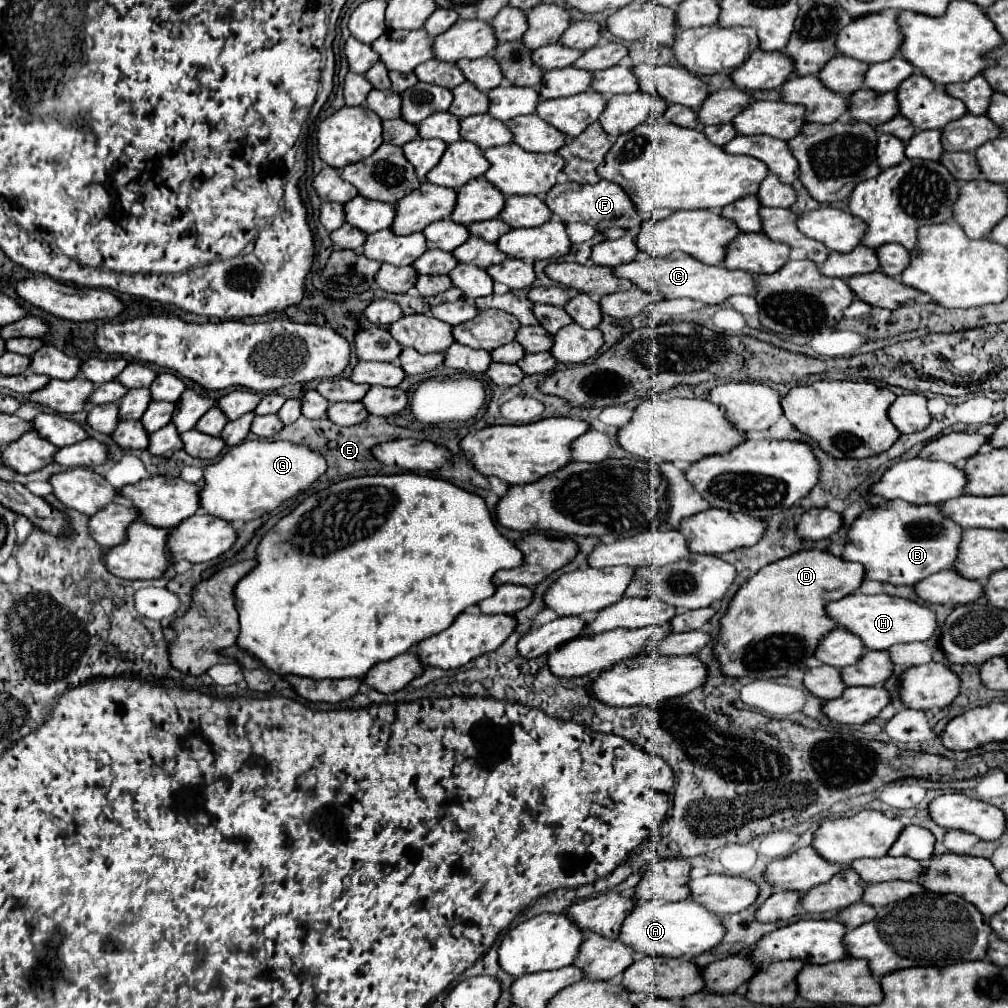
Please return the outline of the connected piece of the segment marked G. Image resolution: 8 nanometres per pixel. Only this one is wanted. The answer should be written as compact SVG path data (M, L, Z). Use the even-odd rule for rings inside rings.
M244 441L232 449L218 461L204 469L204 485L202 485L202 509L206 513L222 517L226 521L250 521L262 517L274 509L278 509L284 501L296 497L300 491L306 491L320 475L326 473L326 459L320 451L296 445L290 441Z

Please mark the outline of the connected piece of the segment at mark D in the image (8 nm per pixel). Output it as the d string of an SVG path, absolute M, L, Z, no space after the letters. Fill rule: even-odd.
M820 549L798 551L796 555L790 555L788 559L780 559L776 563L770 563L768 567L762 567L752 579L748 579L748 583L740 587L740 591L734 595L730 603L728 613L720 621L722 629L720 629L720 637L716 641L714 653L722 667L722 673L728 677L768 679L768 677L786 675L792 667L806 665L806 659L814 655L822 637L838 627L828 617L826 605L858 591L862 585L862 579L864 579L862 563L844 561Z

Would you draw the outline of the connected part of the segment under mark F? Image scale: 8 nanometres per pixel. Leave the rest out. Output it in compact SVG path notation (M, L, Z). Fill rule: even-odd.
M598 181L594 185L580 185L580 183L556 183L544 197L546 207L554 213L560 215L564 223L572 223L572 221L582 221L592 225L598 231L604 231L608 227L638 227L642 225L642 217L636 215L636 211L632 211L632 203L628 203L628 197L624 195L624 191L620 191L620 187L616 187L614 183L604 183Z

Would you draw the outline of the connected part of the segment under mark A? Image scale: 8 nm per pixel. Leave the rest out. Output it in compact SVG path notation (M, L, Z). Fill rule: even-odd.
M692 899L656 905L652 901L638 903L632 913L624 919L618 941L632 947L640 955L654 957L686 957L694 959L696 955L716 947L724 937L724 925L718 915L712 915L708 909L700 907Z

